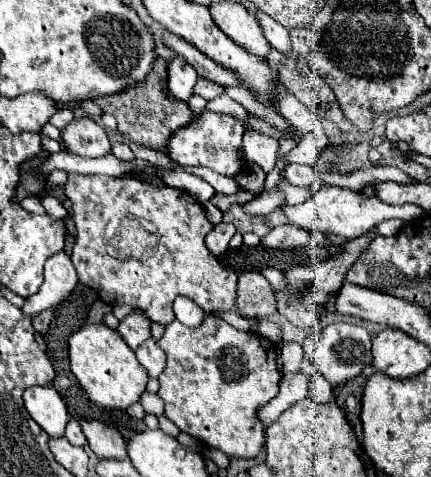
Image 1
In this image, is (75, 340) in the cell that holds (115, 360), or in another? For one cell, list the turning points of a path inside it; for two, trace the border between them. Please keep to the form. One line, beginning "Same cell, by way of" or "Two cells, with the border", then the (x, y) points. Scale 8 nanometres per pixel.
Same cell, by way of (96, 352)

